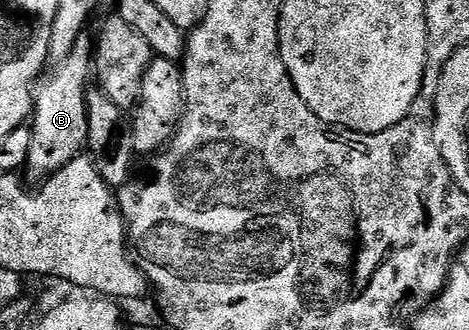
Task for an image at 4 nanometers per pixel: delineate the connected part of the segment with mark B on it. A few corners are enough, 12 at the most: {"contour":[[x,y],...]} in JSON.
{"contour":[[84,33],[37,92],[26,167],[55,175],[87,150],[95,44]]}

